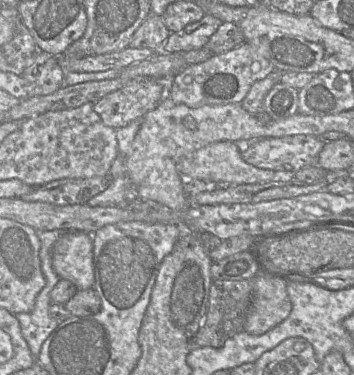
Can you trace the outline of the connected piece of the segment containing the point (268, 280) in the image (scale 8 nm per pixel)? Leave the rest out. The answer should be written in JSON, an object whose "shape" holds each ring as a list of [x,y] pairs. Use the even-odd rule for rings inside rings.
{"shape":[[[259,272],[253,280],[253,297],[243,331],[259,336],[283,322],[292,303],[285,279]]]}

